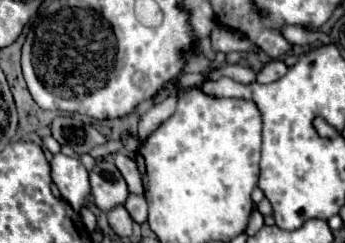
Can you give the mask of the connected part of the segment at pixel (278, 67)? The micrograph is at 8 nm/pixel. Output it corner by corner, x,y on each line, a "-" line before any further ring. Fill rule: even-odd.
270,61
264,65
264,69
258,73
256,81
258,83
272,83
272,81
278,81
280,77
284,77
288,71
288,67
284,65
284,61

